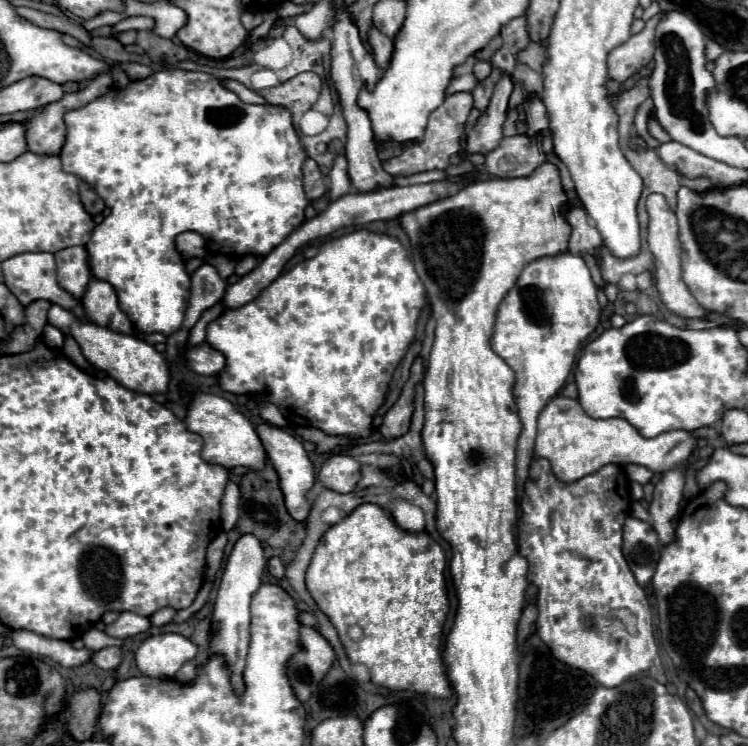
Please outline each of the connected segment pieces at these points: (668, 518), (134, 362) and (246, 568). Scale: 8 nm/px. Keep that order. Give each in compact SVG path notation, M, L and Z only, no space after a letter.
M556 396L540 414L534 456L548 458L554 474L564 482L574 482L586 474L600 470L606 464L624 466L626 462L634 462L634 464L646 466L654 474L662 474L662 478L654 484L654 500L650 504L650 514L654 518L654 530L660 542L668 544L670 540L674 540L674 528L676 528L674 520L680 516L680 502L682 502L682 490L684 490L682 466L696 450L696 442L698 440L692 436L692 432L686 432L686 430L672 430L656 438L644 438L624 418L596 420L582 410L578 400Z
M58 304L50 306L48 324L56 326L66 336L70 334L78 342L84 358L92 366L108 372L124 388L130 388L130 390L142 392L142 394L166 392L168 380L170 380L168 366L166 366L166 360L150 344L146 344L146 342L142 342L142 340L138 340L134 336L128 336L128 334L112 332L112 330L108 330L104 326L98 326L94 322L82 322L82 318L76 318L72 312L64 310Z
M242 534L238 542L234 544L226 568L220 580L218 596L214 602L214 616L212 622L218 622L218 630L210 636L210 652L218 652L226 656L226 662L232 670L232 686L240 692L244 688L242 684L242 668L246 664L248 654L248 642L250 642L250 598L262 584L262 572L266 566L266 556L262 550L260 540L254 534Z

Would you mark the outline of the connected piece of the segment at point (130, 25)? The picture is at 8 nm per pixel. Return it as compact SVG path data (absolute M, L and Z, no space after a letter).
M138 16L138 18L124 18L122 22L112 26L112 38L116 38L120 32L126 30L152 30L154 28L154 20L146 18L146 16Z

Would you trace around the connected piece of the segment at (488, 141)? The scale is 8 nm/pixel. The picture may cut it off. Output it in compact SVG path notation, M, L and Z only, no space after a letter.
M502 76L494 88L494 94L492 94L488 108L478 118L476 126L468 132L466 146L462 148L462 156L470 156L474 152L488 154L500 146L500 140L504 138L502 124L506 120L506 108L508 108L510 92L512 92L510 76Z

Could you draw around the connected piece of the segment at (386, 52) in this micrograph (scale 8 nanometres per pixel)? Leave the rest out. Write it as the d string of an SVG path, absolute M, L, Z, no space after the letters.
M370 28L368 30L368 42L372 46L372 54L374 54L374 62L380 66L380 68L386 68L386 64L390 62L390 52L394 50L394 42L378 32L376 28Z

